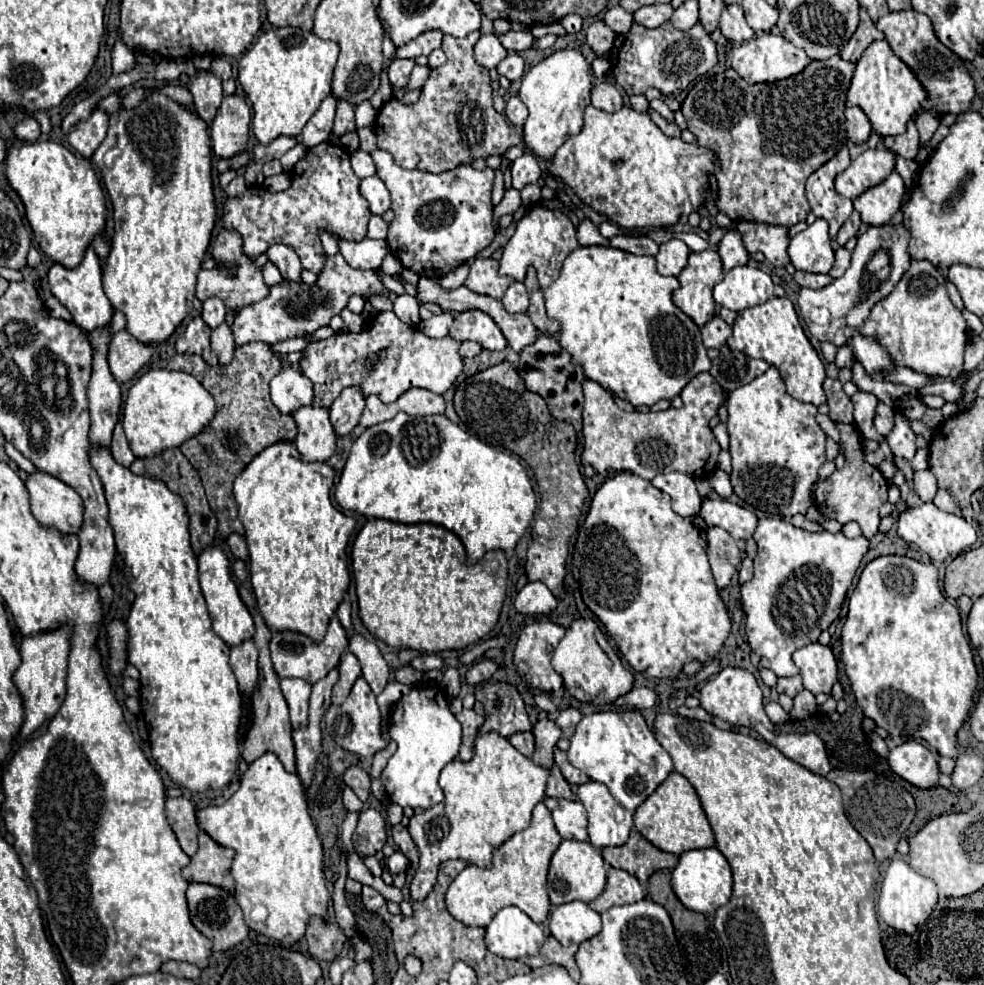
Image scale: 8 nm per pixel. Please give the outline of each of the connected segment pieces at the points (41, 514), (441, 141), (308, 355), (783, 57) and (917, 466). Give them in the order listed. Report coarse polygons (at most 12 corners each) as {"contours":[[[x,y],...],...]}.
{"contours":[[[45,471],[25,485],[31,513],[61,533],[79,531],[83,501]],[[479,31],[445,35],[419,101],[387,101],[377,147],[441,173],[523,141],[493,107]],[[383,311],[311,343],[301,373],[329,407],[349,385],[393,403],[443,395],[461,343]],[[761,33],[731,51],[747,83],[799,75],[813,59],[783,35]],[[923,447],[911,459],[913,471],[929,467],[929,449]]]}

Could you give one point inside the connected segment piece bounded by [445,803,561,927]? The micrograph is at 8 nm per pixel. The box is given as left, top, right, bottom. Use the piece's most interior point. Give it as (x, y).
(518, 877)

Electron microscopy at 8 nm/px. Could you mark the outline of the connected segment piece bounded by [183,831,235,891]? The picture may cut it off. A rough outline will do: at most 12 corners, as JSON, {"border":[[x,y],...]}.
{"border":[[199,831],[199,851],[183,869],[193,883],[233,891],[235,851]]}

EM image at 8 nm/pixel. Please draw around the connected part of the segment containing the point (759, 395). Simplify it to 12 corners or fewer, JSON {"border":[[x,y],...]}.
{"border":[[769,367],[729,393],[733,491],[805,515],[827,461],[817,407]]}

